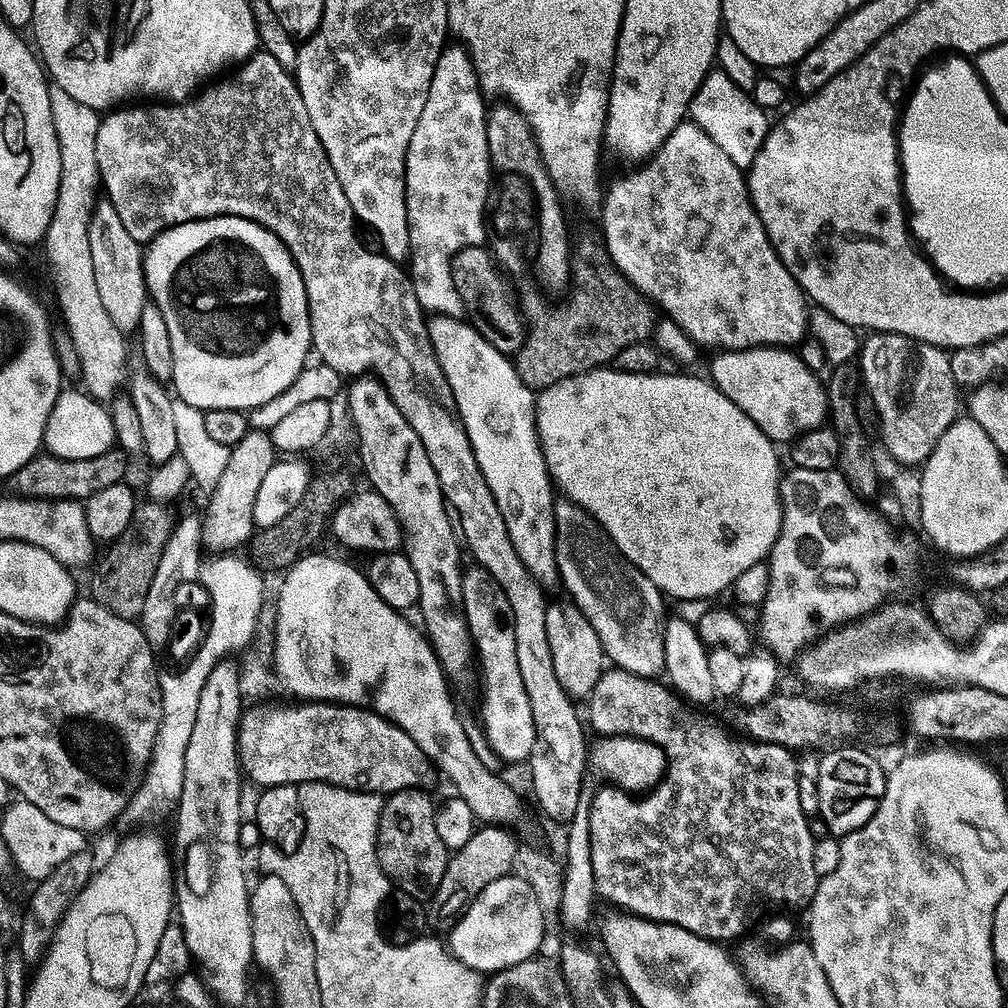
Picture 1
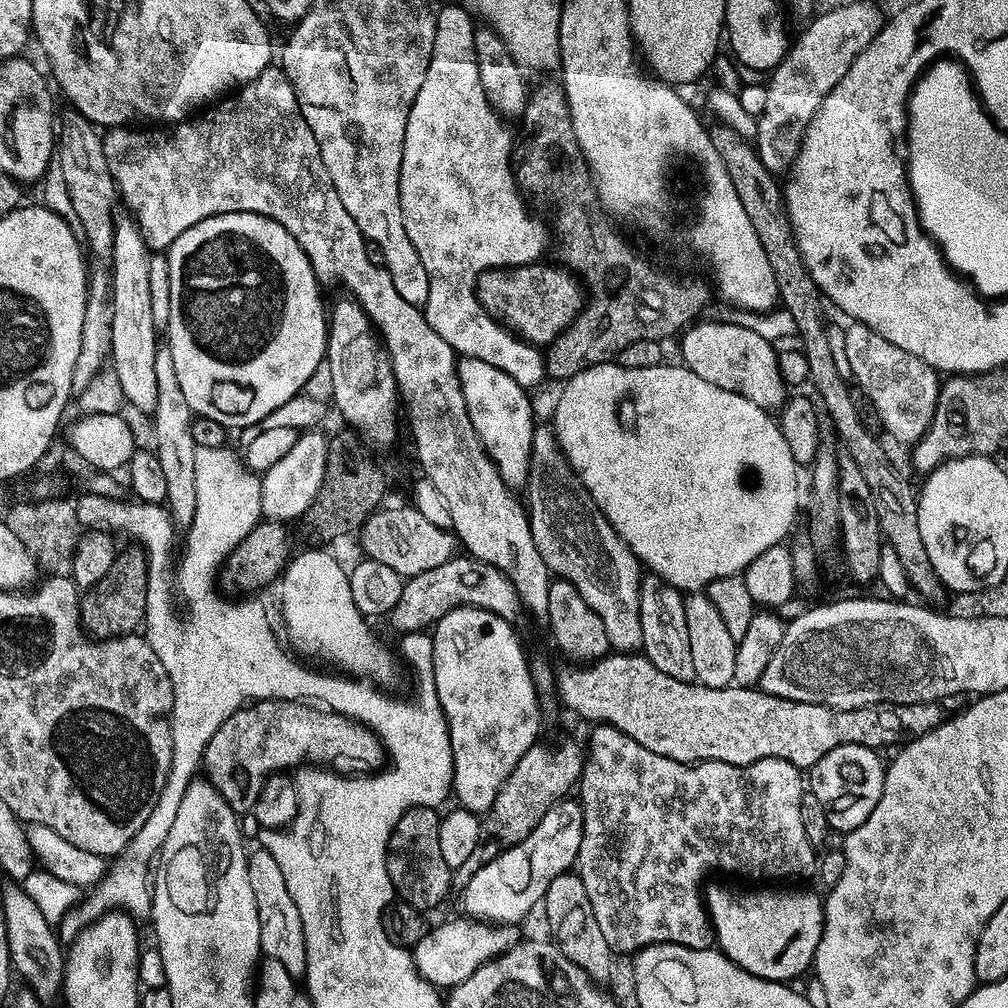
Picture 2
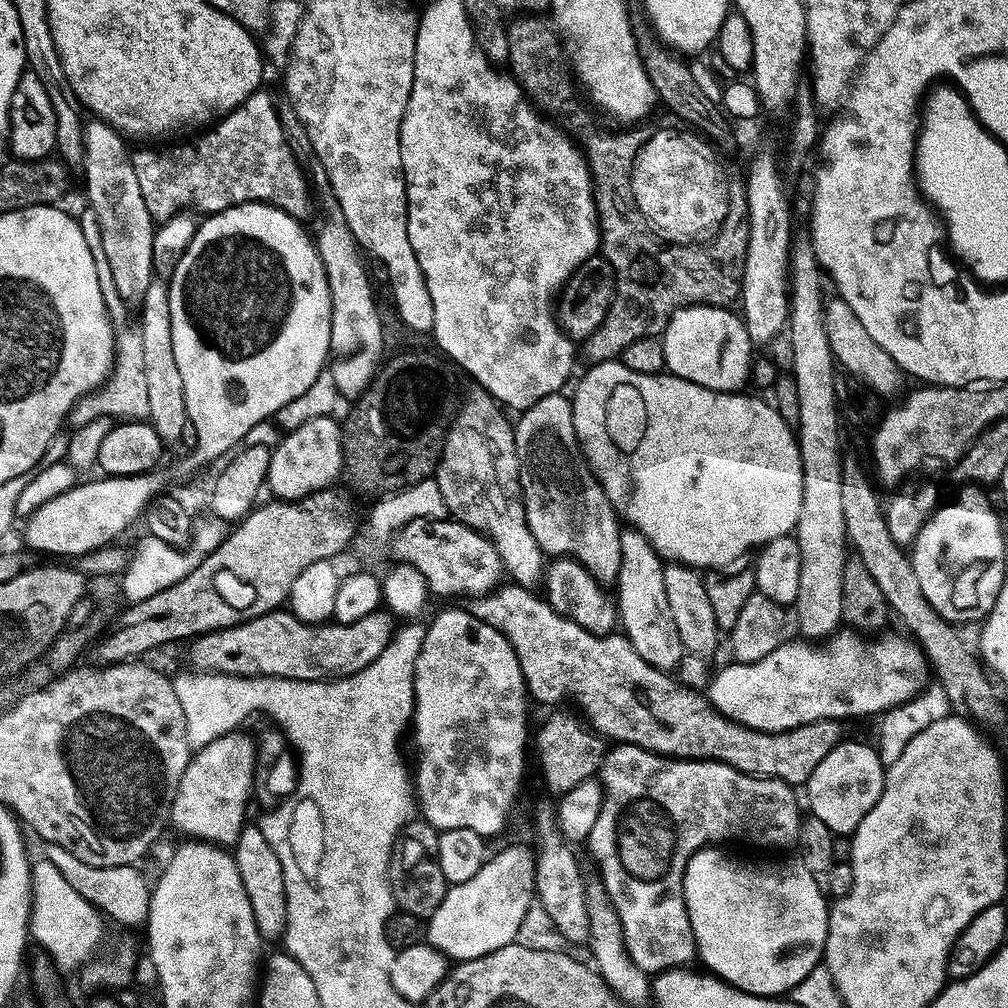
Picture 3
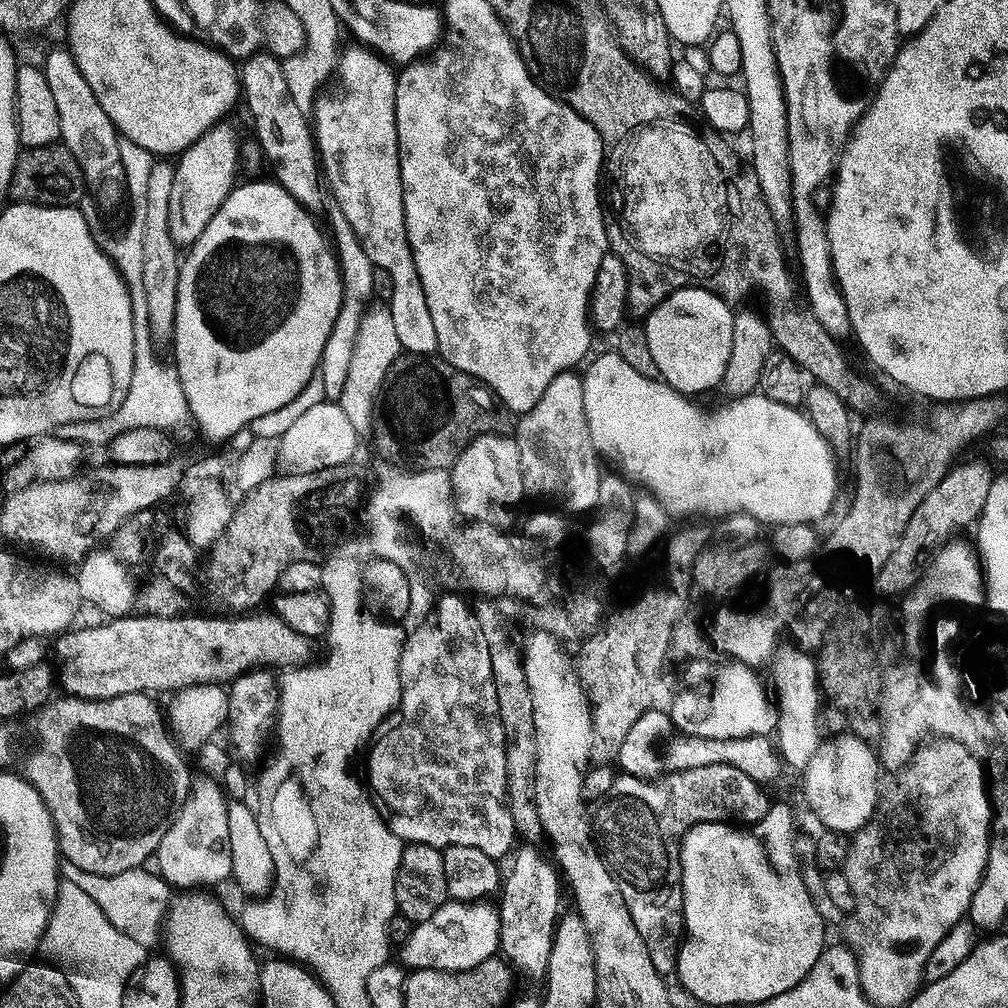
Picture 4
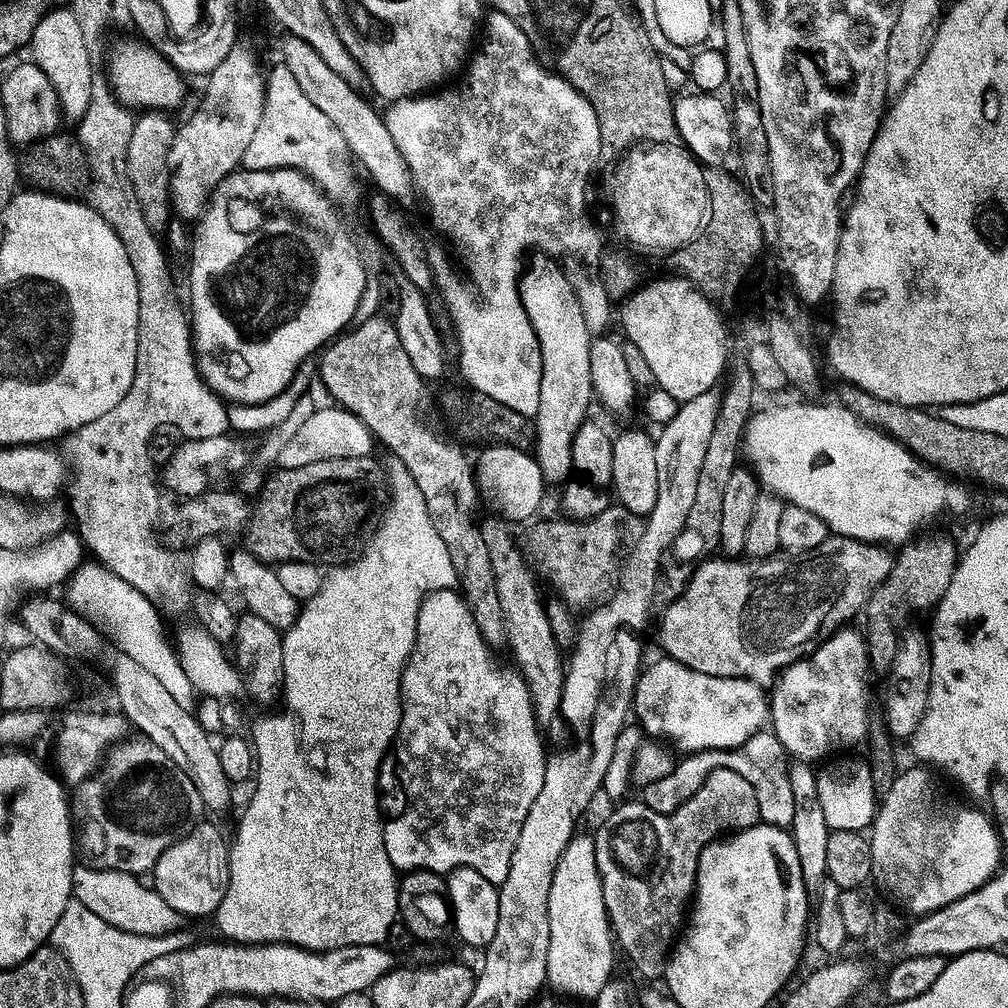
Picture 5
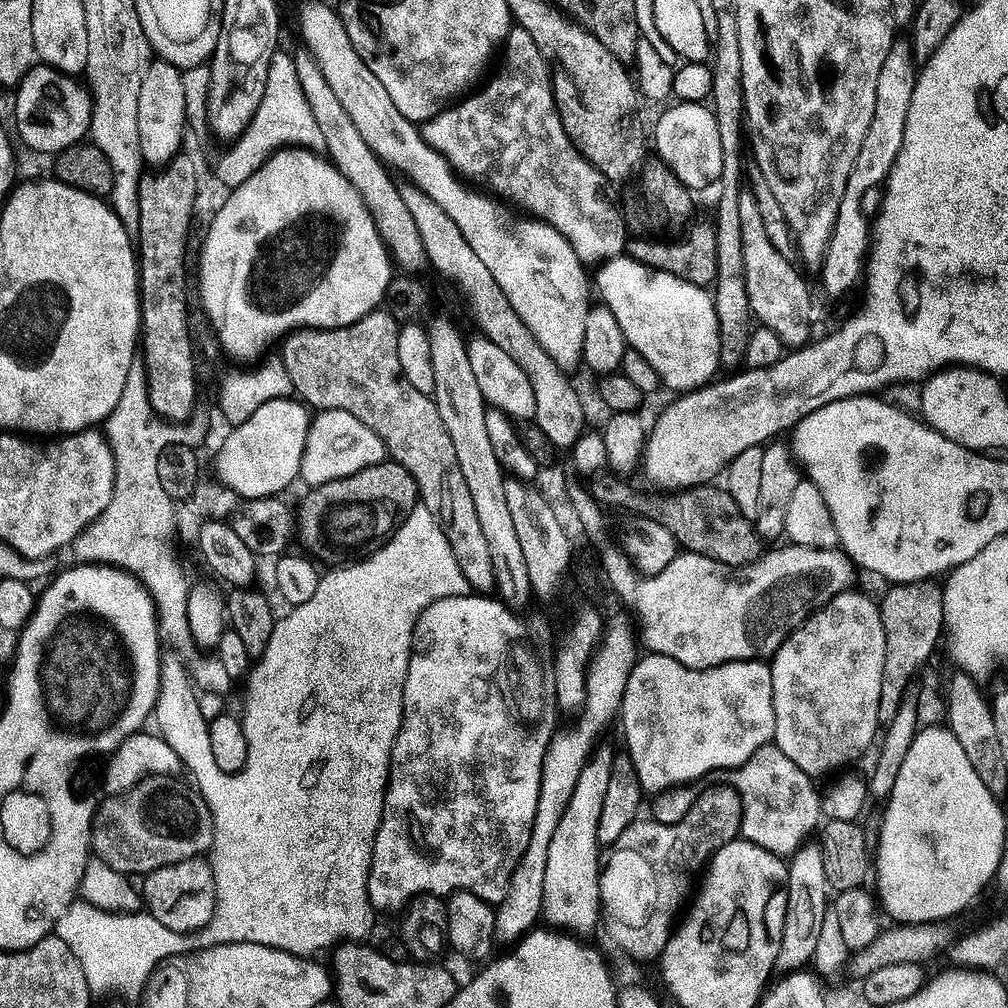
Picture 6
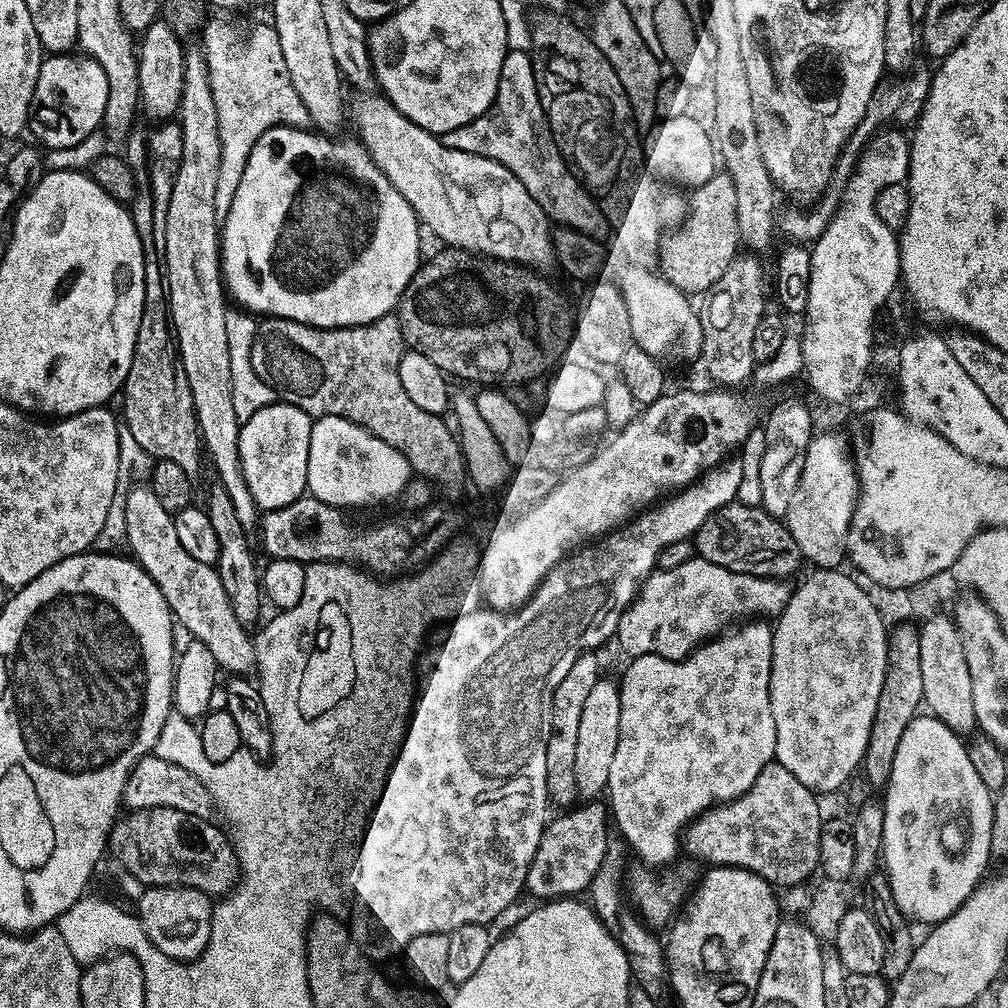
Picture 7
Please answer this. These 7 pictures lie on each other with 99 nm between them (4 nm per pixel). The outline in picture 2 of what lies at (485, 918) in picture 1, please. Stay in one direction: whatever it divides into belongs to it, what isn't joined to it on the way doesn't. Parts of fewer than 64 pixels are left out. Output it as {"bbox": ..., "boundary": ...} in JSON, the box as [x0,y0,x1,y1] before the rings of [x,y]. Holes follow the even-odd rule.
{"bbox":[414,918,518,990],"boundary":[[[468,918],[459,919],[453,924],[444,924],[441,928],[433,927],[428,936],[422,938],[422,942],[414,949],[417,972],[441,990],[457,988],[483,964],[496,960],[518,943],[515,927],[493,926],[487,922],[473,922]]]}

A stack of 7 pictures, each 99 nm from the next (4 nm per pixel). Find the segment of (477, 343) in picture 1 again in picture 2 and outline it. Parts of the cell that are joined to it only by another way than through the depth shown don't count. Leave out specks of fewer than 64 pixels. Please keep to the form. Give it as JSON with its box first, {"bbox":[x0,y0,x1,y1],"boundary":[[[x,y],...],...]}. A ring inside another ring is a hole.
{"bbox":[459,358,538,489],"boundary":[[[464,358],[459,361],[459,366],[466,410],[481,446],[509,488],[523,489],[528,483],[532,443],[538,427],[536,416],[532,413],[532,400],[528,397],[531,395],[525,388],[518,386],[518,382],[510,378],[510,374],[502,374],[502,370],[486,366],[486,362]]]}

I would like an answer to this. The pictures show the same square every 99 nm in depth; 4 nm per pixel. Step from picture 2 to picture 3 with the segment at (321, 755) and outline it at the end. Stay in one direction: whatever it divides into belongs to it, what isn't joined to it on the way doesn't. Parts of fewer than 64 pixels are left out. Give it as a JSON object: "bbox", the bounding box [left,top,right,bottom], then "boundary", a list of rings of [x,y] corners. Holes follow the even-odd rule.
{"bbox":[171,730,258,846],"boundary":[[[244,730],[230,733],[199,749],[188,763],[188,769],[176,791],[176,801],[172,803],[171,827],[177,828],[184,838],[195,838],[197,841],[217,846],[235,846],[245,830],[247,806],[254,800],[256,783],[256,753],[258,744],[251,740]]]}

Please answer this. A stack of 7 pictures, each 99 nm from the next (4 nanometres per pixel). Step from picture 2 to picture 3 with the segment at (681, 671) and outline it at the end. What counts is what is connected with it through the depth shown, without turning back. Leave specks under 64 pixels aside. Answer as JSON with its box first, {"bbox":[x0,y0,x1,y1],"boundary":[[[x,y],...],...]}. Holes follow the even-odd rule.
{"bbox":[616,529,686,673],"boundary":[[[627,529],[620,535],[622,544],[622,568],[616,583],[616,603],[619,621],[632,648],[643,661],[656,669],[673,673],[682,665],[686,651],[678,636],[678,627],[670,612],[666,584],[665,563],[650,546],[646,537],[636,529]]]}

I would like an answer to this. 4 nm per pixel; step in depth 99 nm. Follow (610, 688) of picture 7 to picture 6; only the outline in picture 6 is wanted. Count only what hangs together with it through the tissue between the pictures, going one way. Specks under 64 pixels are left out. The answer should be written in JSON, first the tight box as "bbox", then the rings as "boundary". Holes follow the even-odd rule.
{"bbox":[543,747,618,938],"boundary":[[[604,747],[595,749],[592,759],[582,770],[582,778],[578,778],[574,798],[570,798],[570,806],[566,806],[566,814],[562,814],[558,830],[554,830],[554,842],[550,842],[550,859],[546,862],[543,919],[549,920],[553,929],[577,938],[588,938],[602,924],[600,823],[618,759],[617,753]]]}

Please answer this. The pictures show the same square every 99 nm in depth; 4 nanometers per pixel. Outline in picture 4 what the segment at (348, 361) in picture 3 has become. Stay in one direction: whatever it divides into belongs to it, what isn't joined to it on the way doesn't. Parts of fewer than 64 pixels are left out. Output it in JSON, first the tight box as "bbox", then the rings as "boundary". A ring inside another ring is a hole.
{"bbox":[240,50,326,214],"boundary":[[[267,50],[257,51],[256,55],[243,61],[240,82],[243,103],[248,103],[248,112],[256,123],[256,134],[264,152],[272,163],[277,164],[275,179],[302,207],[313,214],[320,214],[324,208],[326,188],[322,183],[314,130],[309,117],[298,110],[291,97],[281,61]]]}

